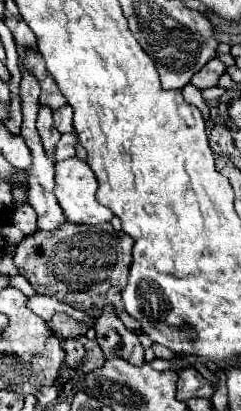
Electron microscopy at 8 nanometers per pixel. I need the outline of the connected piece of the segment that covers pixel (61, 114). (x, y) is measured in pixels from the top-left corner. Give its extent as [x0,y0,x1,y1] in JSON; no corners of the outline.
[53,105,73,133]

